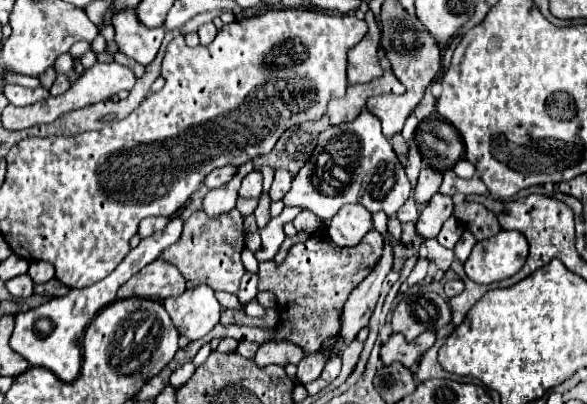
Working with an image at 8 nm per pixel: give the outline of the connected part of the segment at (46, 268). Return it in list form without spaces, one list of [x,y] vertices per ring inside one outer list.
[[[34,260],[30,264],[28,274],[34,280],[34,284],[44,284],[44,282],[54,278],[54,266],[50,262],[44,262],[44,260]]]

